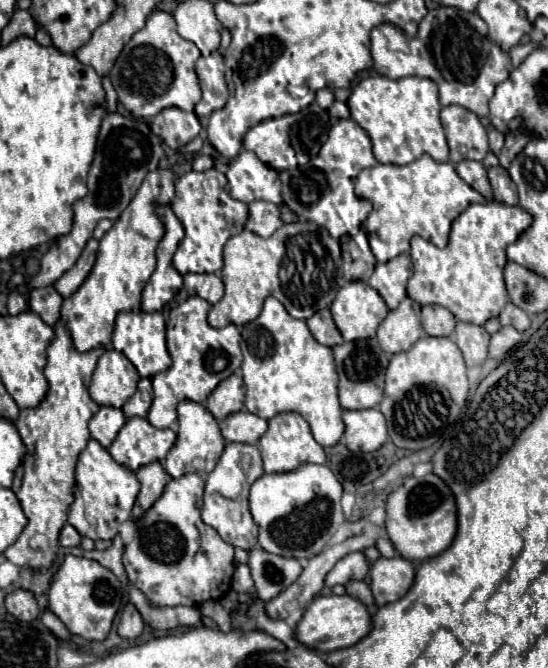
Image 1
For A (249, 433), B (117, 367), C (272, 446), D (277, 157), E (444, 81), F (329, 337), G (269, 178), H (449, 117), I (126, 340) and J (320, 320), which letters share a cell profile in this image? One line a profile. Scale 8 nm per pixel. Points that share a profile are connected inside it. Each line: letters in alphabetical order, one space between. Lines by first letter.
A
B
C
D
E
F J
G
H
I

